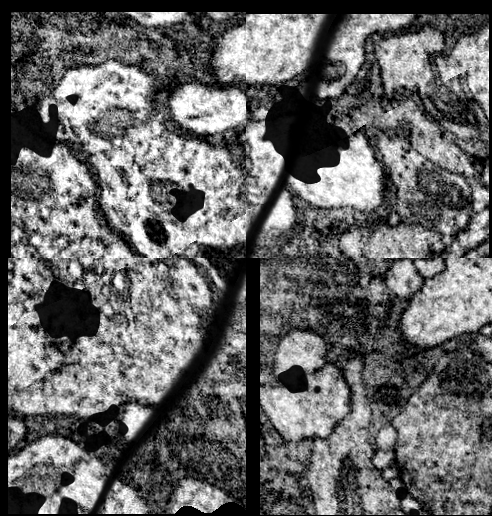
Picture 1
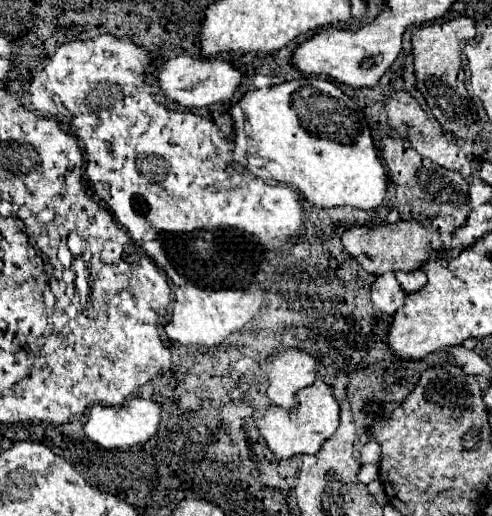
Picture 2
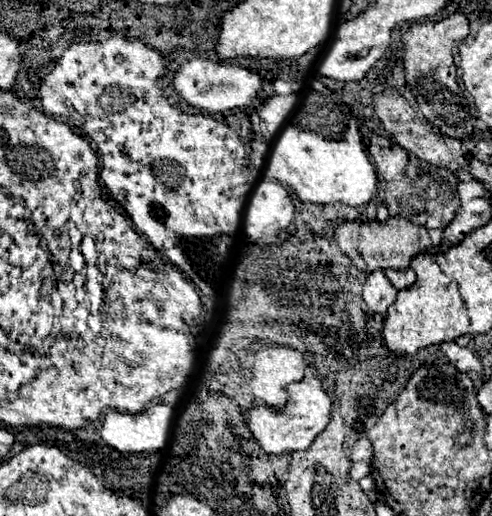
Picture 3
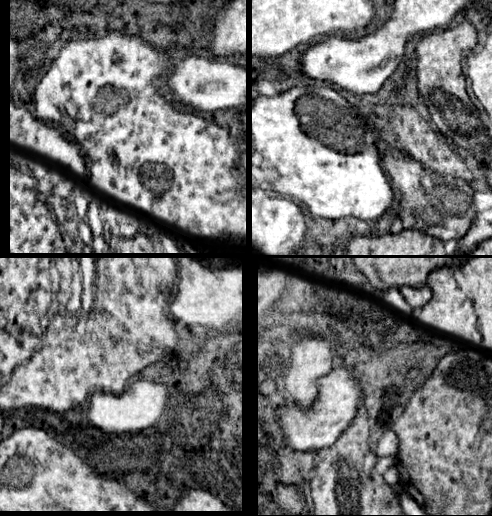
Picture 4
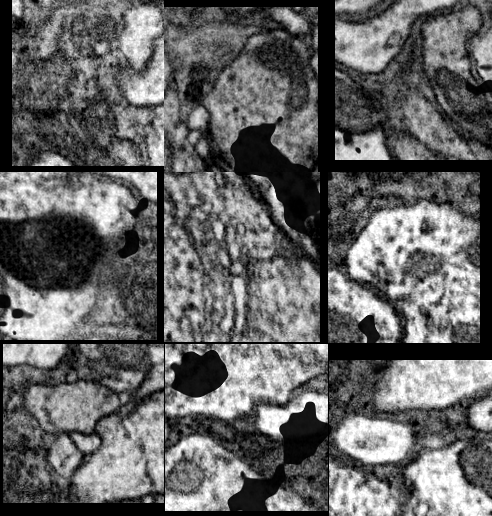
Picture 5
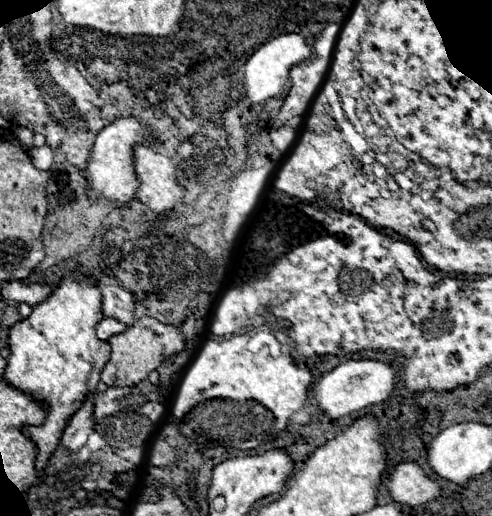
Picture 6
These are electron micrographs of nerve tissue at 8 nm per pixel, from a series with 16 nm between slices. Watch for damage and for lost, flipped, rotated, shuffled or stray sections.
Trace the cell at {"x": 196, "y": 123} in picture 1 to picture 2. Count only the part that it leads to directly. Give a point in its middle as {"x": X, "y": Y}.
{"x": 192, "y": 82}

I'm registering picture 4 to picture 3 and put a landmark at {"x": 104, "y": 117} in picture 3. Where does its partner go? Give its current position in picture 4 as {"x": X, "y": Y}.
{"x": 96, "y": 121}

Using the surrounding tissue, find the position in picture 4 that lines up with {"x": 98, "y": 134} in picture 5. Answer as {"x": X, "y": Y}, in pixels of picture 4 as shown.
{"x": 263, "y": 478}

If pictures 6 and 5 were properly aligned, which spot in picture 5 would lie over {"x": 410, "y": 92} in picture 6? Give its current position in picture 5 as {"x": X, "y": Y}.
{"x": 168, "y": 304}

